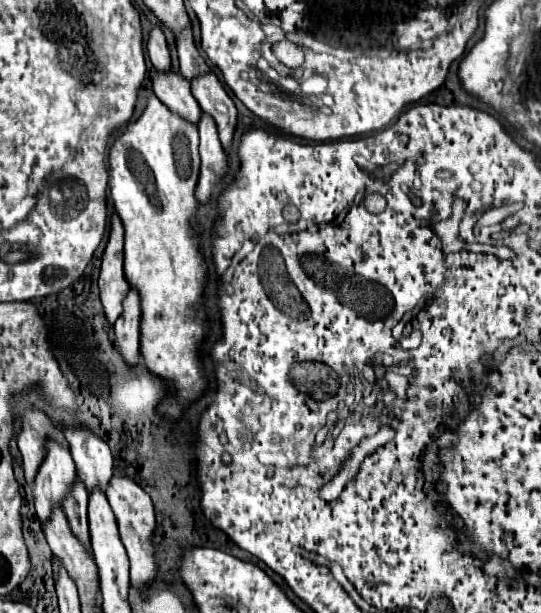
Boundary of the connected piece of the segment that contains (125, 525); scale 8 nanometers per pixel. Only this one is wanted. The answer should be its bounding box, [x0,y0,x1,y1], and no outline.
[107,476,157,590]

